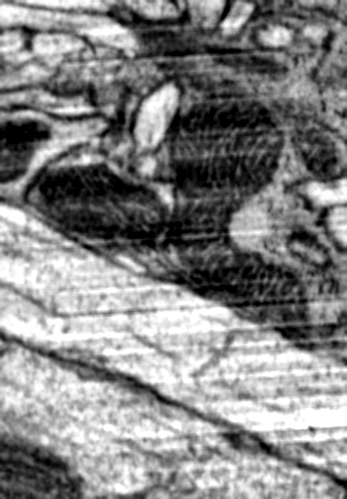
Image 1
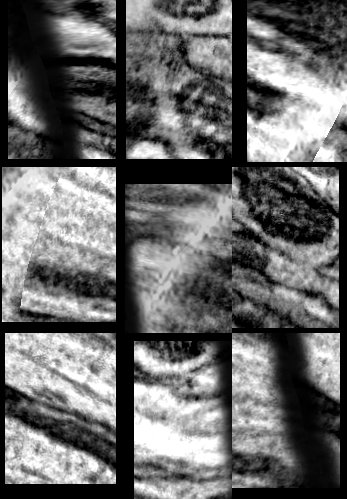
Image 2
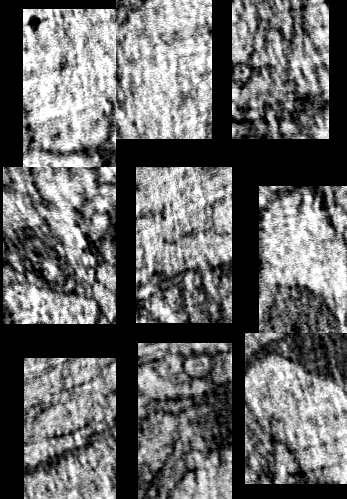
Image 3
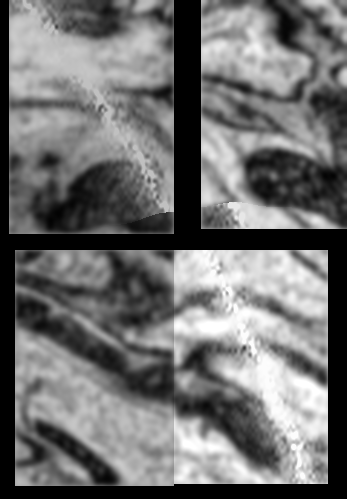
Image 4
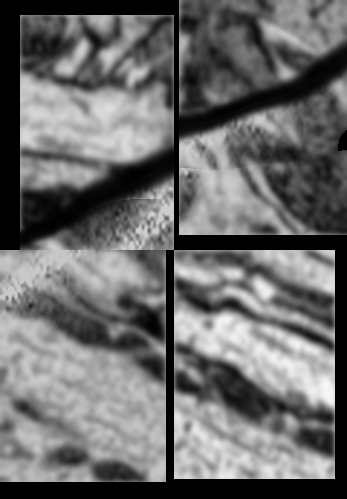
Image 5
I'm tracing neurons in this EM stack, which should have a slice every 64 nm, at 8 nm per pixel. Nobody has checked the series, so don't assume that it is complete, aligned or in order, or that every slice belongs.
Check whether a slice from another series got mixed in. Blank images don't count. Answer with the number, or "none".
3

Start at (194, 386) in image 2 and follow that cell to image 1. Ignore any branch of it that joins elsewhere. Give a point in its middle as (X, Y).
(8, 42)

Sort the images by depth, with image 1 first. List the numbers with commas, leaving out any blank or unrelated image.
1, 2, 5, 4

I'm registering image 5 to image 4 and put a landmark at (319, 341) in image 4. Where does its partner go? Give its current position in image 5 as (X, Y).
(302, 317)

